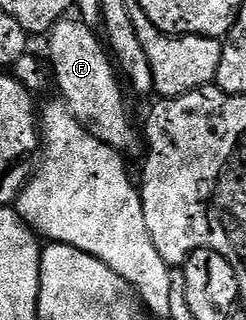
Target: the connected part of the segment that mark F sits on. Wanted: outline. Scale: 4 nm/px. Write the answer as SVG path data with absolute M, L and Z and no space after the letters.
M66 16L54 24L47 35L47 41L47 62L51 67L52 81L61 89L60 99L69 106L75 120L91 136L97 137L121 155L140 155L143 150L142 131L133 127L133 118L129 115L128 104L125 103L126 91L123 89L122 79L98 31L81 21L80 17Z

